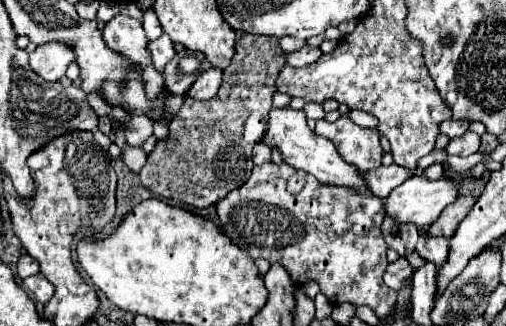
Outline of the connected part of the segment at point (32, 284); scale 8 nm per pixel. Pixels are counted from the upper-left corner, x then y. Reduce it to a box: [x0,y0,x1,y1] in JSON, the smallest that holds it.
[23,273,53,303]

